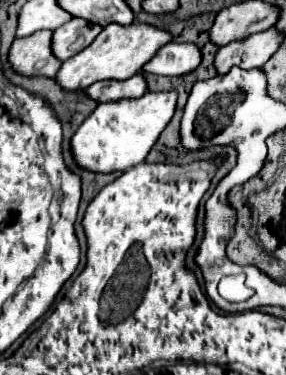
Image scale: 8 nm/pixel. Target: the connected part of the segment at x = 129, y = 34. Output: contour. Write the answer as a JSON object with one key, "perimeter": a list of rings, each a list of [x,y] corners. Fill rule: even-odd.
{"perimeter":[[[132,23],[132,25],[106,25],[102,29],[102,33],[80,53],[76,53],[74,57],[70,57],[68,61],[62,63],[56,81],[68,89],[68,91],[76,91],[76,89],[86,89],[96,81],[102,79],[116,79],[116,81],[124,81],[128,77],[132,77],[134,73],[138,73],[160,49],[160,45],[168,45],[172,43],[172,35],[168,31],[162,31],[154,25],[146,25],[146,23]]]}

